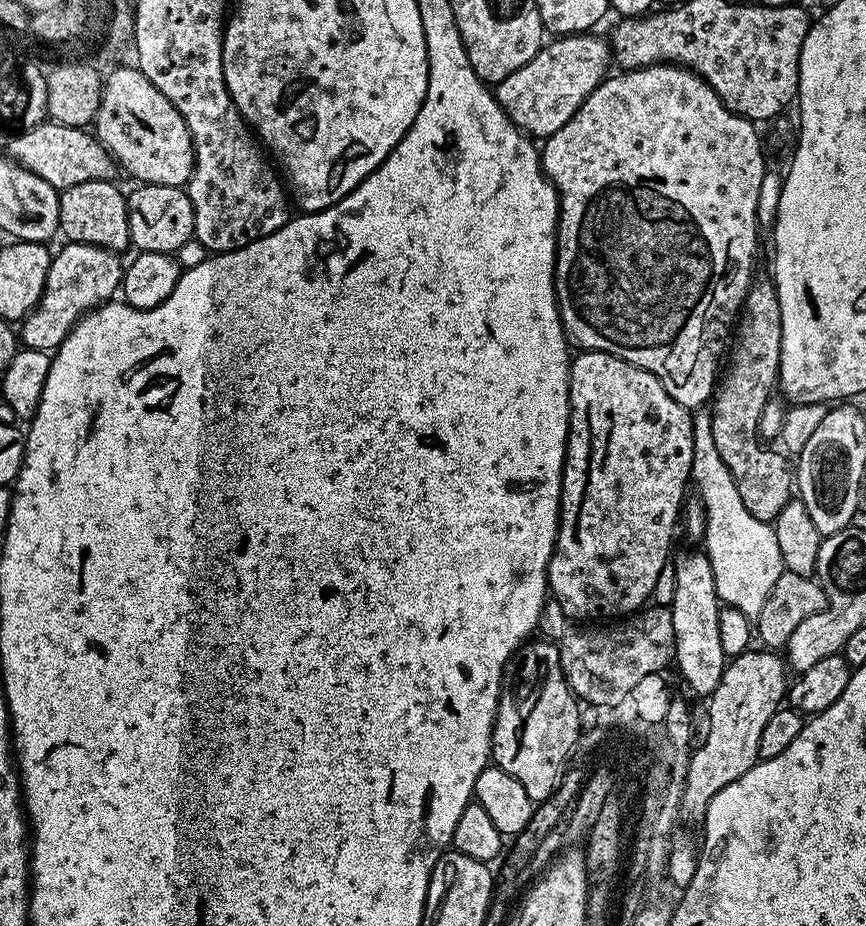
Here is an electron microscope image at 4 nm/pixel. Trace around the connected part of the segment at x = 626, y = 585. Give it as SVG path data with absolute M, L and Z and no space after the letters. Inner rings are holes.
M587 350L579 353L581 356L573 355L570 360L570 378L568 379L568 401L570 402L570 418L568 419L568 449L564 451L564 477L560 483L560 525L556 531L556 545L552 551L552 557L548 563L548 590L551 599L556 599L556 604L569 616L572 622L608 622L613 618L627 618L632 613L639 612L652 599L652 591L656 588L656 583L660 580L660 575L664 572L664 567L669 567L670 556L668 560L668 551L672 548L672 535L678 532L678 521L682 516L682 509L686 503L686 495L684 491L689 491L690 477L692 474L692 459L694 458L694 430L692 429L693 413L689 409L684 408L678 402L674 402L674 398L670 398L670 394L666 394L666 390L662 386L662 382L654 374L650 374L646 370L642 370L638 366L634 366L630 362L626 362L622 358L618 358L614 354L606 354L605 352L590 352Z

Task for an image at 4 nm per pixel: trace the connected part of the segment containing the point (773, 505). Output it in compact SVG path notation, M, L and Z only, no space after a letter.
M752 432L752 440L714 440L714 446L717 447L718 454L722 457L722 462L727 465L735 478L735 484L738 486L738 494L741 495L742 502L745 503L746 510L758 518L759 521L773 523L781 512L782 507L789 503L794 494L794 470L790 466L789 457L781 451L774 451L762 447L760 436Z

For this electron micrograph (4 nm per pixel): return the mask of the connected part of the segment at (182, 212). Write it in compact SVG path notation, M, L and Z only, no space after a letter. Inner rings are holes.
M140 184L127 193L126 202L131 247L135 251L171 255L195 237L193 204L184 188Z

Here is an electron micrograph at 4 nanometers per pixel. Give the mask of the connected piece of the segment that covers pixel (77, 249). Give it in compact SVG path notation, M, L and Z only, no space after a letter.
M68 242L63 246L65 248L52 257L40 303L24 317L18 328L19 343L30 350L55 352L86 313L109 303L115 297L112 295L120 292L125 265L117 253L89 244Z

